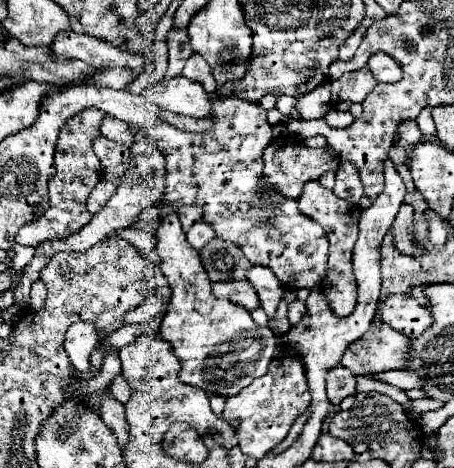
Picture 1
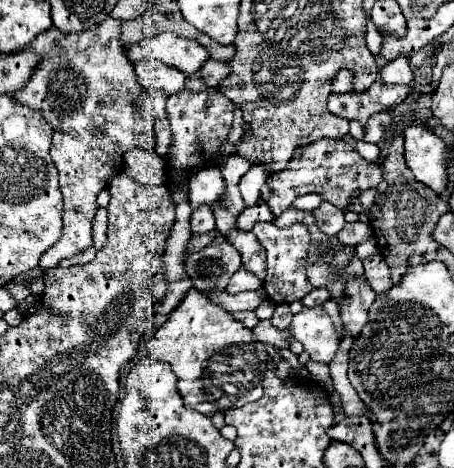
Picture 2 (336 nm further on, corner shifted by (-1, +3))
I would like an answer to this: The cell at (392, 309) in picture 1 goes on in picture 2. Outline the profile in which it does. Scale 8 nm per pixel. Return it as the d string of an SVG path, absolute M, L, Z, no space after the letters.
M374 255L374 257L364 259L364 269L366 269L364 277L370 283L370 287L374 289L374 293L376 295L386 295L388 289L392 287L392 281L390 281L388 265L384 263L382 255Z

